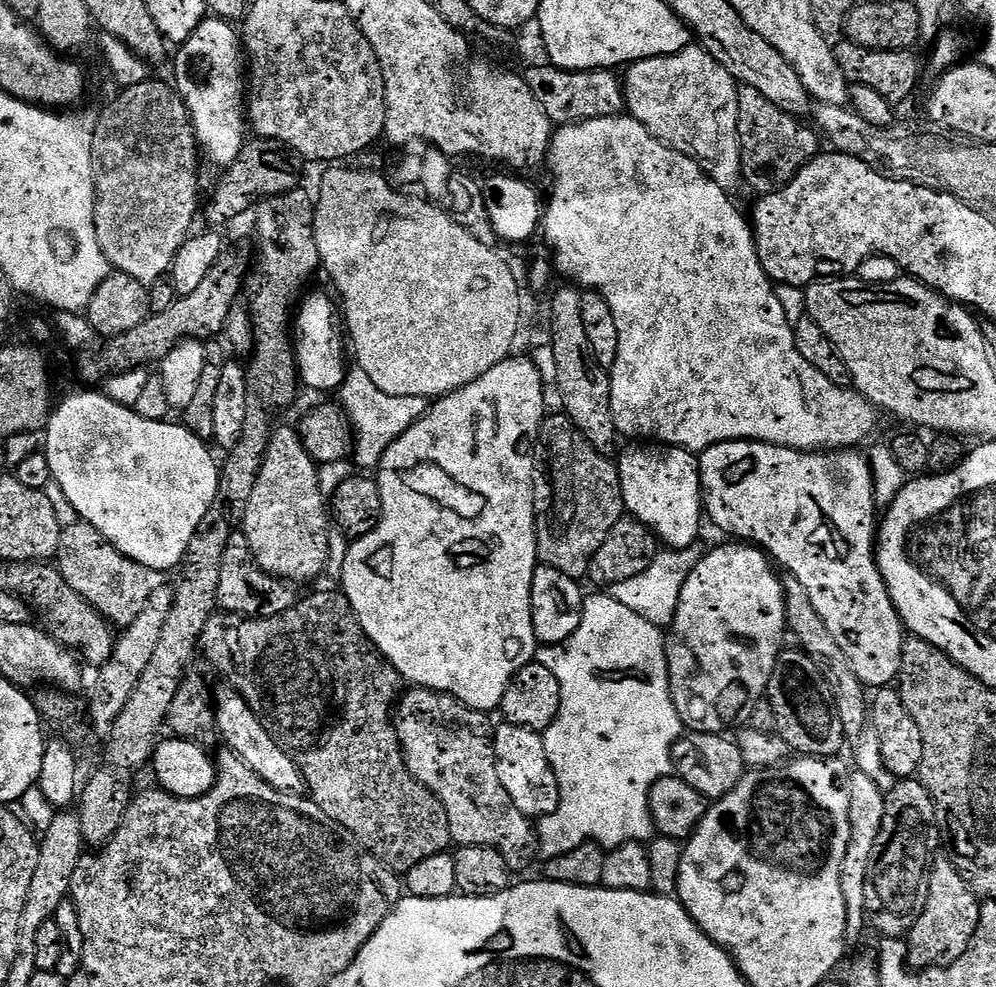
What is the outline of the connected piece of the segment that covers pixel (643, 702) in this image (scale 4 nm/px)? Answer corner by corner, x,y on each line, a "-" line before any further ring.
590,604
585,605
580,615
578,626
574,630
574,634
570,634
570,638
559,646
548,646
543,649
544,652
538,656
538,662
545,670
550,673
552,679
555,680
557,688
560,689
560,707
556,710
556,716
552,719
552,724
545,728
542,733
544,742
544,757
548,763
548,767
552,770
552,778
556,785
558,799
556,802
556,811
549,812
543,817
538,824
538,852
544,858
553,856
566,855
575,853
577,850
585,847
587,840
592,844
601,844
604,850
618,848
629,842
640,842
647,832
650,832
647,823
640,824
640,812
642,816
642,801
647,797
648,792
652,789
653,784
660,779
665,771
664,763
667,765
670,760
670,751
672,745
676,743
682,732
682,725
676,718
676,712
672,709
672,705
665,693
656,689
656,684
652,680
643,680
644,672
648,672
652,668
652,663
657,663
658,648
652,645
653,625
648,624
645,620
641,620
623,610
615,610
610,614
611,605
606,604

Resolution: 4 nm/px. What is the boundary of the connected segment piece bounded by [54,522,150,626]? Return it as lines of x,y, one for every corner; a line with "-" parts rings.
75,522
54,540
56,561
54,567
74,594
104,618
121,626
128,626
137,619
136,611
148,592
149,573
140,564
127,560
110,544
104,543
90,525

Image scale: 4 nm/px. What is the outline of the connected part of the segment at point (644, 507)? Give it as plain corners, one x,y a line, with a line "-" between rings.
656,446
629,448
632,449
621,454
620,464
618,460
614,468
623,511
651,535
653,532
669,549
691,549
696,540
698,496
694,491
693,477
692,480
688,477
687,466
679,460
679,455

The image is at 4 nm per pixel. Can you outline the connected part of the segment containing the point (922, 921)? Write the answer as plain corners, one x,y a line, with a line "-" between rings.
933,859
926,876
922,907
906,933
906,941
908,940
906,964
909,969
935,968
947,960
958,959
966,951
974,927
972,903
974,897
968,891
967,884
964,883
958,869
953,866
951,859

